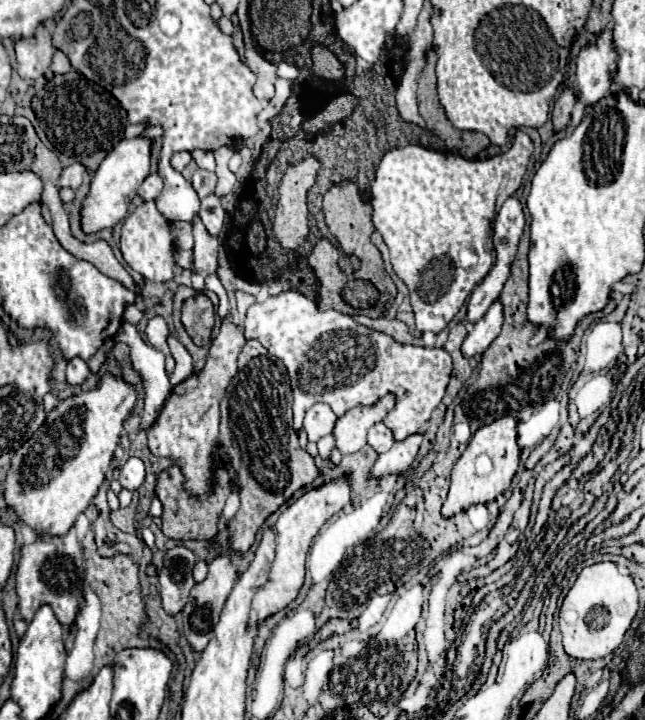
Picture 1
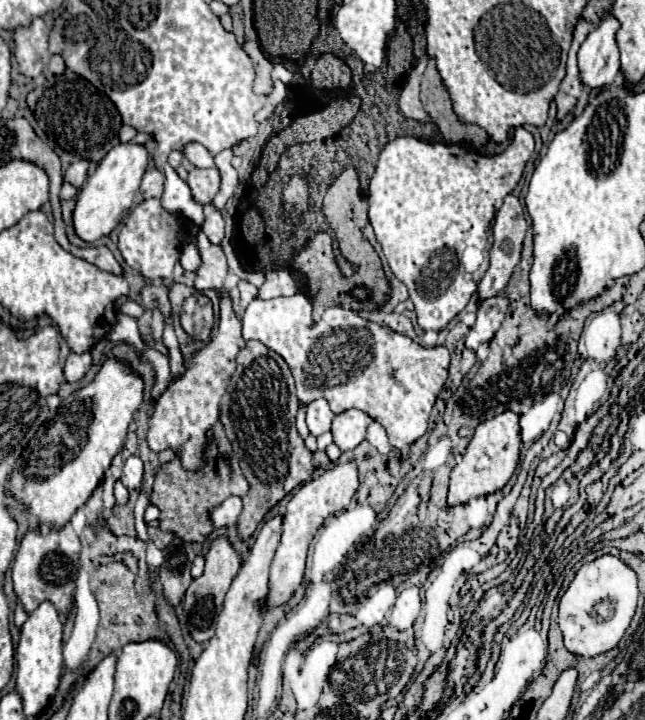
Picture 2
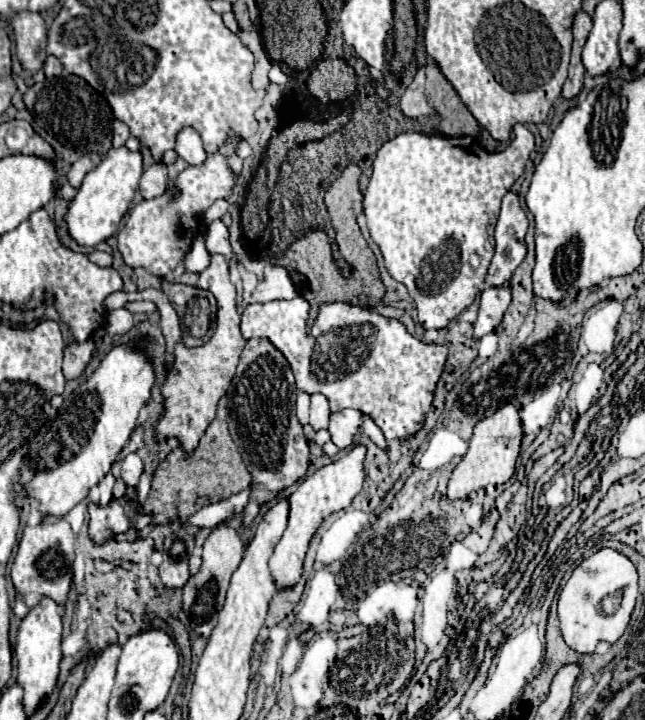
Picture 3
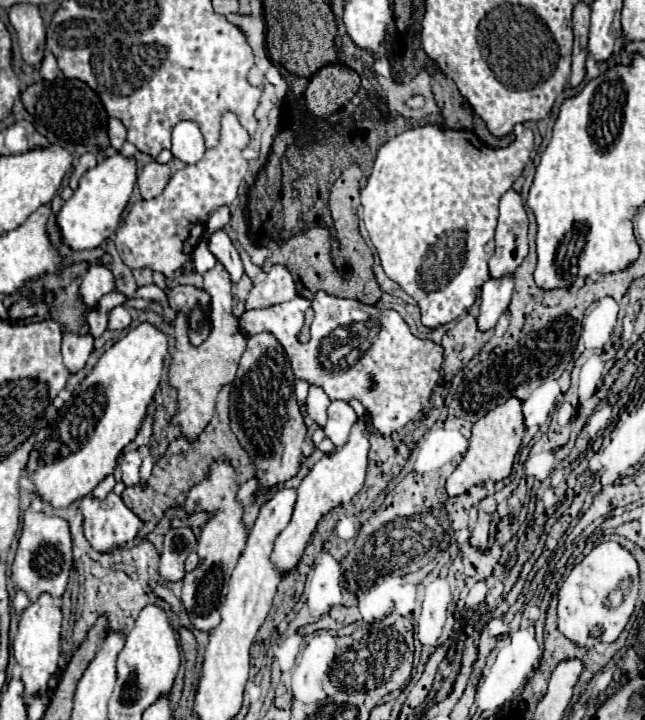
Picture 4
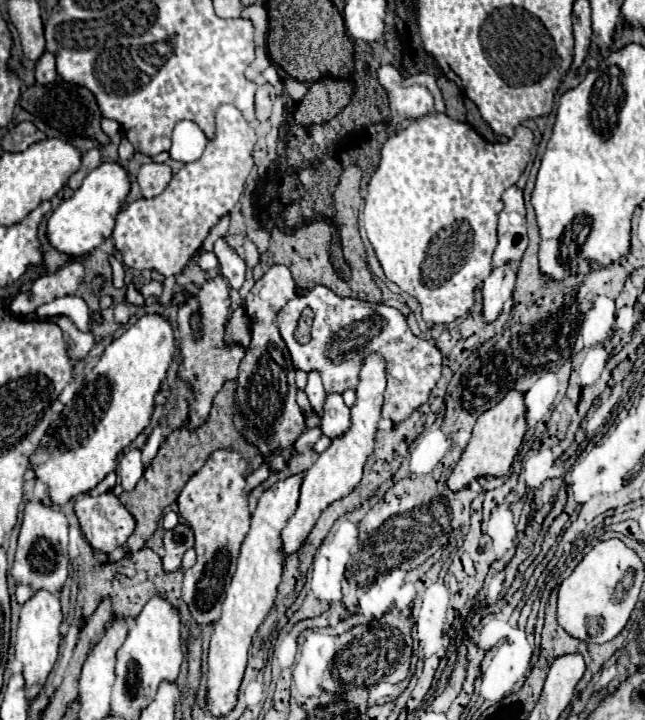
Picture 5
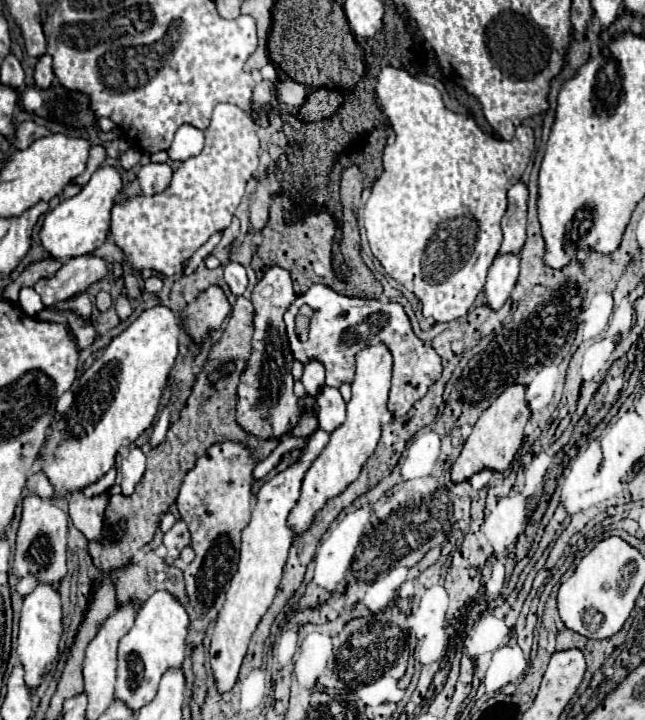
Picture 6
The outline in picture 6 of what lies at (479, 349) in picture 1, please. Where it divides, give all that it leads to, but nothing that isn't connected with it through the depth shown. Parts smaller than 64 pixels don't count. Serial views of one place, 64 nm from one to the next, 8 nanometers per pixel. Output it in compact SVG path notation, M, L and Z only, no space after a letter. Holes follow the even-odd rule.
M496 254L486 278L486 302L498 310L510 296L520 272L520 254Z

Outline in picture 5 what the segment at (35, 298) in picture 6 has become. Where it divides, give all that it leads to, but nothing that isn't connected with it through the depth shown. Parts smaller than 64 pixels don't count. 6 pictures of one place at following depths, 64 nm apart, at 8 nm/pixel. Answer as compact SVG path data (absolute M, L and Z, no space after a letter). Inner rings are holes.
M64 296L50 304L36 308L38 318L48 318L48 316L56 316L56 314L64 314L64 316L72 318L76 328L82 332L90 330L90 308L84 302L84 298L80 298L80 296Z

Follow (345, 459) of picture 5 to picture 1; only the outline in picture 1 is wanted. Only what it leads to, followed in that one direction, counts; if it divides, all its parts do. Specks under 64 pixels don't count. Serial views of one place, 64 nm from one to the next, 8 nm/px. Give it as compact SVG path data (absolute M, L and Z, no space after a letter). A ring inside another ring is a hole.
M342 474L330 482L324 482L318 488L310 488L304 492L298 500L294 500L276 520L274 532L276 532L276 558L270 568L268 582L260 588L260 592L254 596L252 612L250 612L250 624L260 624L266 616L276 614L278 610L286 608L296 596L304 582L304 560L306 552L312 544L312 538L318 534L322 524L336 512L342 510L344 504L350 502L350 476Z

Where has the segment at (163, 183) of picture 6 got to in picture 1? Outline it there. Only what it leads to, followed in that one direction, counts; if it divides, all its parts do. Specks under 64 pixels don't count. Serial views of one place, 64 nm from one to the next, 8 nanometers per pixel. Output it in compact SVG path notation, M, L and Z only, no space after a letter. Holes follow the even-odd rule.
M150 174L150 176L146 176L146 180L142 182L142 186L140 186L140 190L138 190L138 194L144 198L144 200L156 200L158 196L160 196L160 192L162 192L162 178L160 178L160 174Z

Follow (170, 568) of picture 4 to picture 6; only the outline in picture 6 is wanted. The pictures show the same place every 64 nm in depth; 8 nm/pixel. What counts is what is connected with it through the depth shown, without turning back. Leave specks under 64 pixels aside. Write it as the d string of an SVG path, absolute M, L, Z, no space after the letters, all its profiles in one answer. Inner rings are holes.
M180 518L180 520L176 520L176 524L164 534L164 546L166 546L166 550L168 550L166 562L172 564L172 560L180 554L180 550L182 550L184 546L188 546L188 544L190 544L190 532L188 532L186 522Z

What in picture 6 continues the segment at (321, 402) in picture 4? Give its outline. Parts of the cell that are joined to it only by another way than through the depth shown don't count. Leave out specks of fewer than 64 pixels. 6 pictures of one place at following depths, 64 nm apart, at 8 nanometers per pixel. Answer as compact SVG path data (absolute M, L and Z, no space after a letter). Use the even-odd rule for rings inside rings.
M310 360L304 364L304 374L302 374L302 384L310 396L318 394L318 388L324 384L324 368L320 360Z

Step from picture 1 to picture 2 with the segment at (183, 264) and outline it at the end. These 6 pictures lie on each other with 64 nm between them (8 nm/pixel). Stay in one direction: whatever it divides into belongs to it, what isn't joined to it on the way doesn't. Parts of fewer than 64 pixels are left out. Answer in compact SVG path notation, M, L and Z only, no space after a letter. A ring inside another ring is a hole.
M194 238L190 244L186 244L186 248L182 248L180 264L184 266L184 270L190 270L190 272L196 272L196 270L202 266L202 256L200 256L196 238Z

